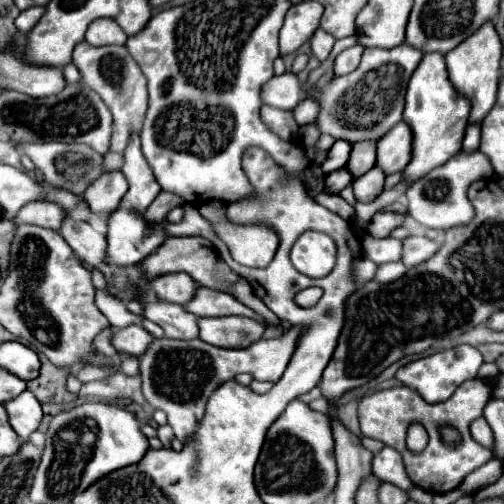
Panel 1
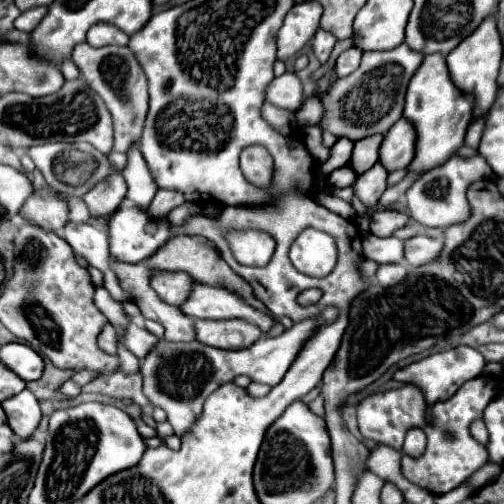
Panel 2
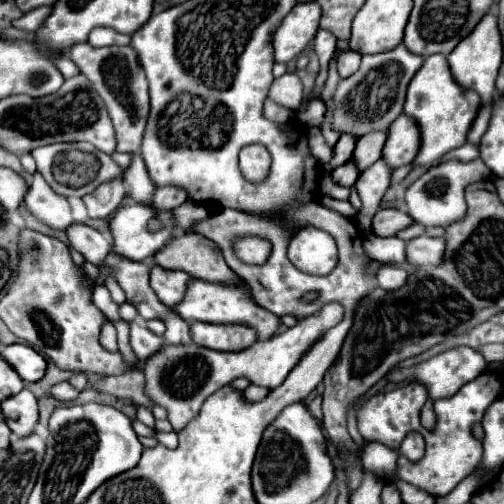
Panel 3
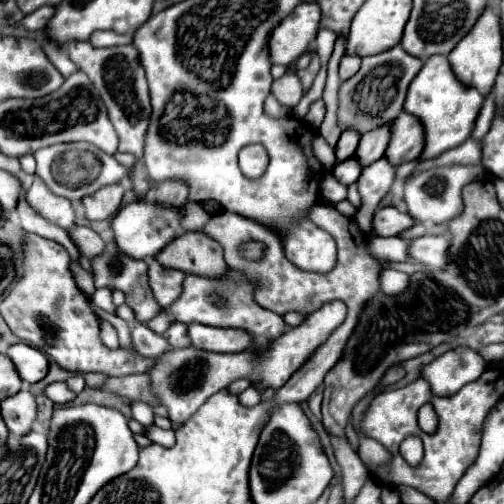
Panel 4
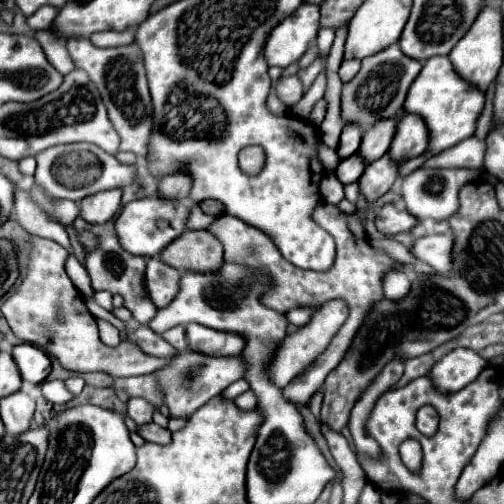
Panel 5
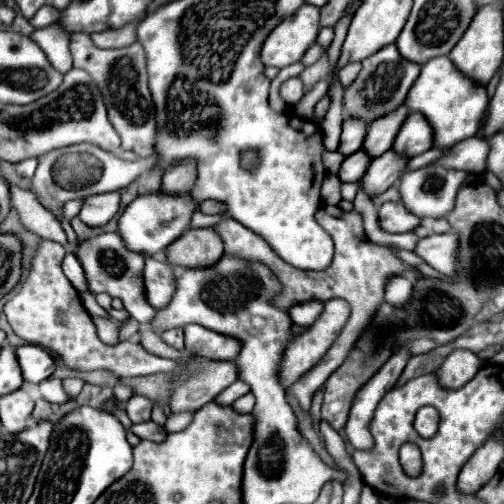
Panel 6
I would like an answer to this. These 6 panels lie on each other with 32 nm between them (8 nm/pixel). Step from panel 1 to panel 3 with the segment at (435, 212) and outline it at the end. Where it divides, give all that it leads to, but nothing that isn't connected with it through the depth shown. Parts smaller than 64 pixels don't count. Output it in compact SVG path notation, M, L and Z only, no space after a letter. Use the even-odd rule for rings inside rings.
M482 158L470 160L470 162L460 162L460 160L450 160L438 166L432 166L428 172L424 172L412 186L406 190L406 206L408 214L412 220L424 226L450 226L466 216L466 198L464 190L468 184L476 180L490 178L490 170L484 164Z

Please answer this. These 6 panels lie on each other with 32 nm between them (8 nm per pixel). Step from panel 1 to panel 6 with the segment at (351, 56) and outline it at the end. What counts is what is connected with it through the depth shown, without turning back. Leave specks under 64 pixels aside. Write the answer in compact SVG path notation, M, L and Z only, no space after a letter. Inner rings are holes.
M348 62L344 68L340 68L338 78L340 78L342 86L348 86L348 84L354 80L354 76L356 76L358 72L360 72L360 62Z

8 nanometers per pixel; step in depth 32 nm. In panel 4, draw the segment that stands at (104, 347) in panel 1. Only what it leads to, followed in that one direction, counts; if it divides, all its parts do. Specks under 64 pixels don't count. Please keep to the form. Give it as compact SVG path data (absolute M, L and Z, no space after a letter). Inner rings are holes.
M104 322L100 324L100 340L106 348L110 350L116 350L118 348L118 336L116 336L116 328L110 324L110 322Z

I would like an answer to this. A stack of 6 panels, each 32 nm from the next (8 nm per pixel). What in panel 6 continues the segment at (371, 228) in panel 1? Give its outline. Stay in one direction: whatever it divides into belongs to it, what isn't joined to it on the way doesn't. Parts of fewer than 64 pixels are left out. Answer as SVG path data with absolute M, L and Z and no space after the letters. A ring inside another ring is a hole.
M386 202L378 212L378 226L384 232L410 232L420 224L418 216L412 216L404 206L396 202Z

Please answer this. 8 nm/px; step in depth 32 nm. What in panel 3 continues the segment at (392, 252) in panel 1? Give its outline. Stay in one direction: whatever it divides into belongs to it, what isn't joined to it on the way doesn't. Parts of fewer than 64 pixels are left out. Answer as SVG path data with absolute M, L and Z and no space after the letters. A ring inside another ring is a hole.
M368 236L364 240L364 250L370 260L376 260L380 264L402 264L406 262L404 254L406 242L392 236L392 238L378 238L378 236Z

